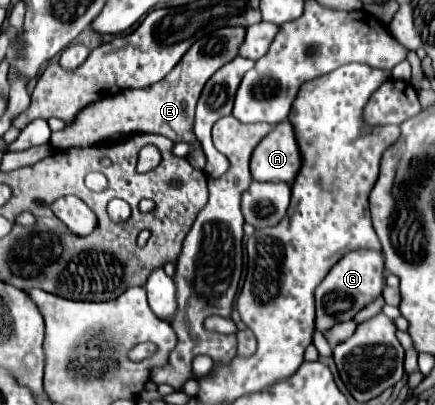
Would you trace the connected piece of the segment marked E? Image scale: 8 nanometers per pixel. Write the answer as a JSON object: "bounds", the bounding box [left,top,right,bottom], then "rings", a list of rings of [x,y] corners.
{"bounds":[51,27,245,149],"rings":[[[225,27],[217,29],[215,33],[201,37],[193,43],[191,51],[175,65],[171,73],[167,73],[165,79],[159,83],[145,87],[145,89],[127,89],[113,97],[105,97],[97,103],[91,103],[87,109],[79,113],[77,123],[71,127],[65,127],[59,133],[51,135],[51,145],[55,149],[67,149],[67,147],[89,147],[95,145],[107,135],[115,133],[157,133],[173,139],[175,143],[197,143],[193,133],[195,123],[195,105],[203,91],[203,85],[209,81],[209,77],[221,69],[225,63],[235,59],[239,55],[239,47],[245,41],[243,27]]]}

